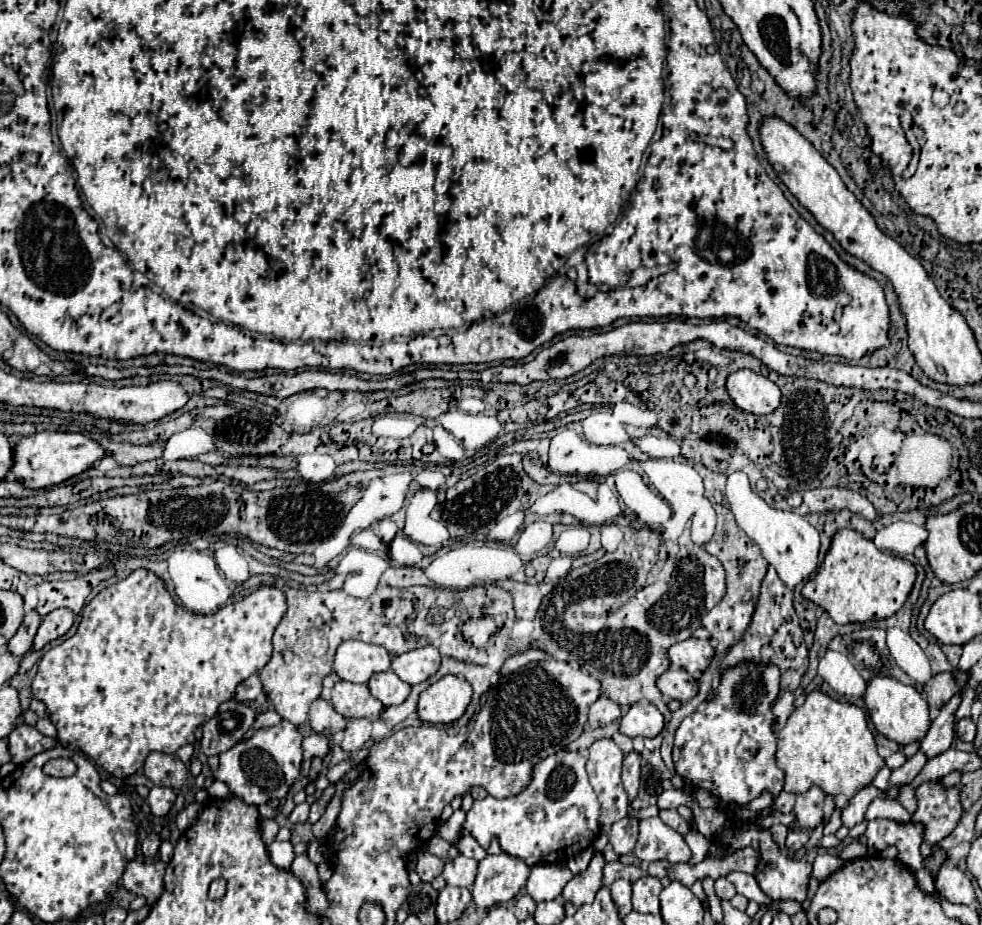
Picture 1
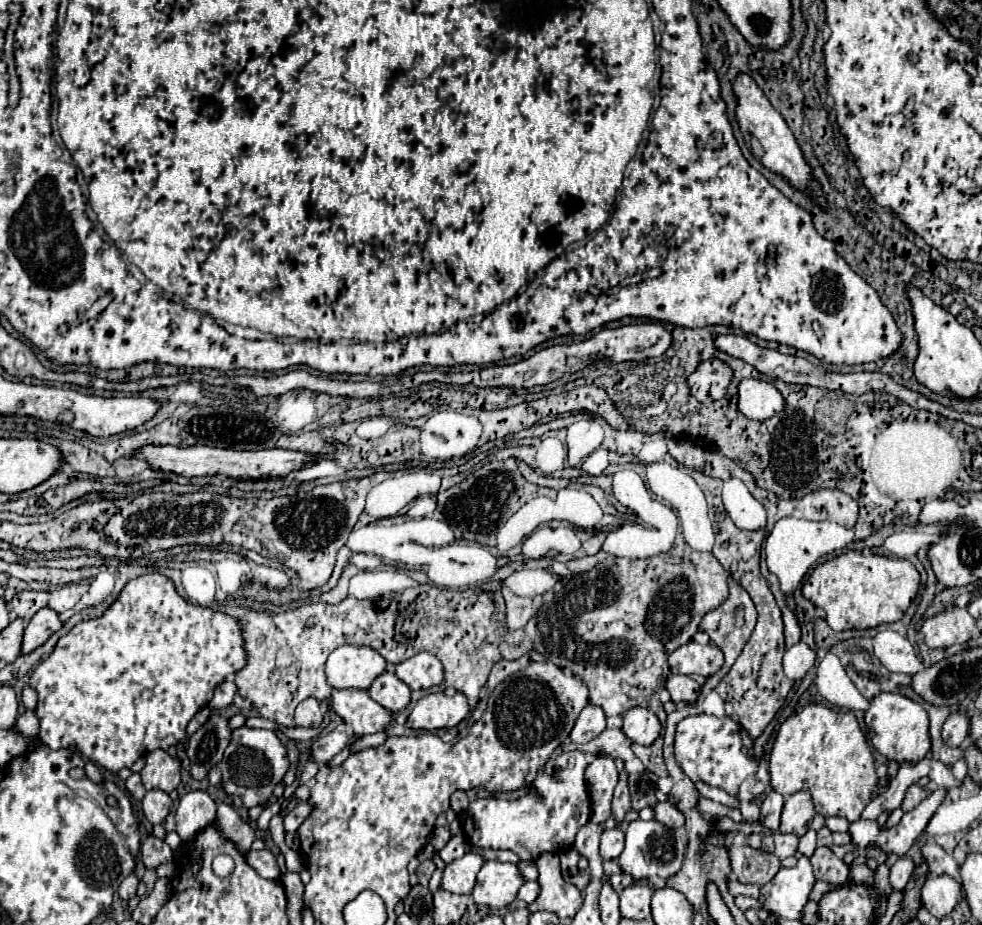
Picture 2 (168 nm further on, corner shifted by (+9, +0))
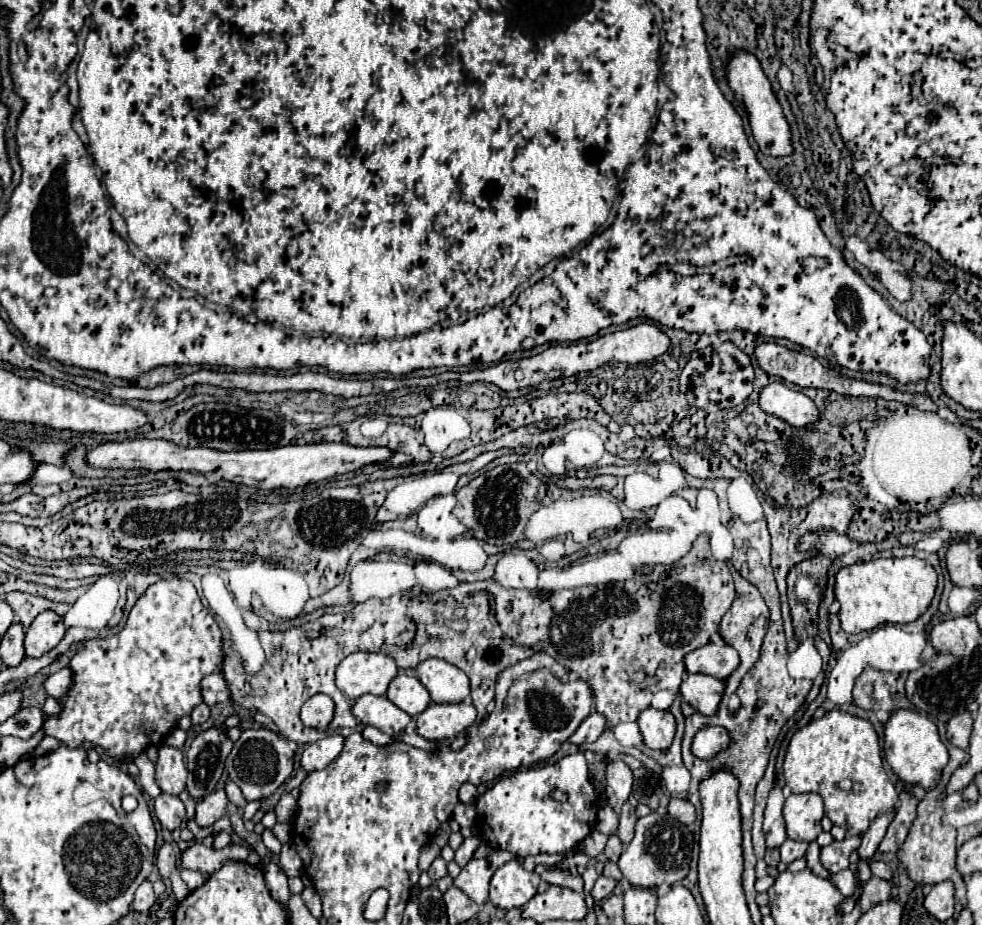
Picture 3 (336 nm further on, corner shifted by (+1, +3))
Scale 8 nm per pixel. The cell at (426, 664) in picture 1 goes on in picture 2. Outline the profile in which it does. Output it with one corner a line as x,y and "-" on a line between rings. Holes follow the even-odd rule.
421,652
411,656
409,660
395,666
395,674
411,688
411,690
429,690
443,682
443,664
437,656
429,652

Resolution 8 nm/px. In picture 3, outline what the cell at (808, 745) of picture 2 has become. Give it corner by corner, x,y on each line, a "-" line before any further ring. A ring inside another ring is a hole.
833,709
819,719
811,719
789,741
783,775
795,794
819,793
829,819
849,835
863,835
867,825
898,802
881,759
881,747
873,725
867,719

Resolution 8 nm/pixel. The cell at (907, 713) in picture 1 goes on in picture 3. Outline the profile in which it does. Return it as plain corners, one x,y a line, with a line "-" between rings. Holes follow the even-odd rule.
897,709
885,723
883,753
895,775
905,783
921,783
925,789
933,789
941,777
941,771
949,759
947,747
941,743
937,725
911,709

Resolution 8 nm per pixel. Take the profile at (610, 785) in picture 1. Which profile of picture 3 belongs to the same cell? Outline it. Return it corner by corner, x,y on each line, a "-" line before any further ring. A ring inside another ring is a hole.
613,761
607,765
605,779
607,779
607,787
605,787
607,803
613,807
615,813
619,813
621,805
627,801
631,793
631,783
633,783
631,769
623,761

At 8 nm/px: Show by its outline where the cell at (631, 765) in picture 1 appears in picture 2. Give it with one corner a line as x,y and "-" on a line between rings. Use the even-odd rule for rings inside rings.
621,772
619,784
613,794
613,818
617,820
617,826
621,826
621,822
625,820
625,814
629,810
631,810
631,796
629,796
629,788
627,788
627,772

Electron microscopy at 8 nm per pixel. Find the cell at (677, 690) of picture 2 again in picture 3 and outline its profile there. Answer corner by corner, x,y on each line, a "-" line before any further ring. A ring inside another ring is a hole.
689,675
681,683
681,697
695,711
703,715
713,715
721,701
723,689
725,689
725,681
707,675

